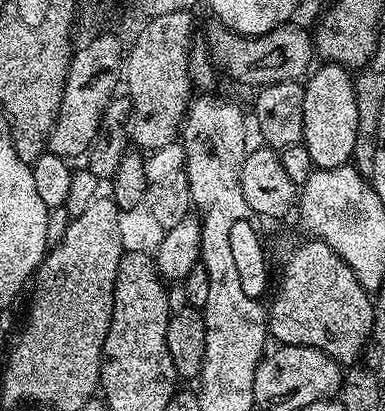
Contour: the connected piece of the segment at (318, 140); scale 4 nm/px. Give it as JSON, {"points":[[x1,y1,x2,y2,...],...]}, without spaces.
{"points":[[336,62,316,65,306,79,305,128,301,145,309,152,316,170,335,169,351,162,353,143,357,141,357,96,352,71]]}

